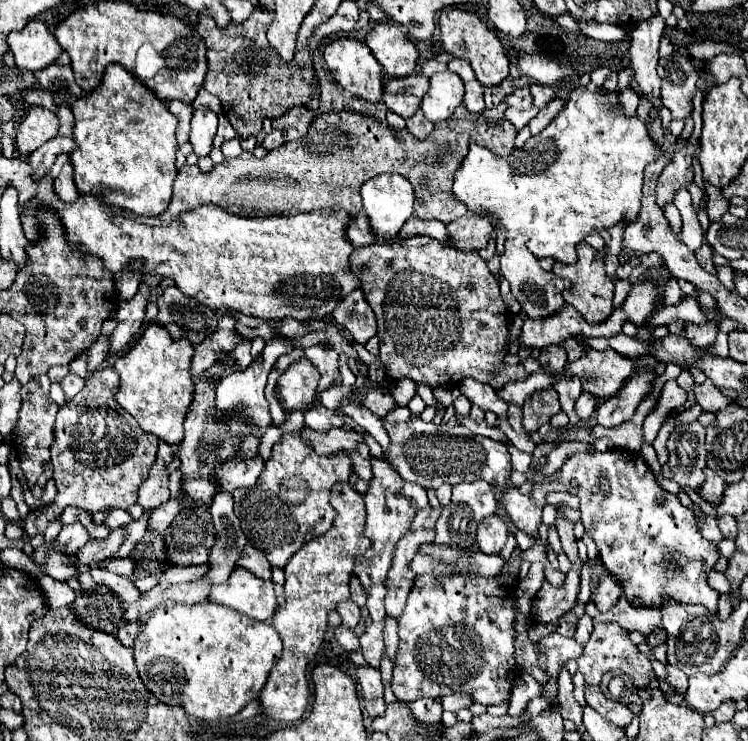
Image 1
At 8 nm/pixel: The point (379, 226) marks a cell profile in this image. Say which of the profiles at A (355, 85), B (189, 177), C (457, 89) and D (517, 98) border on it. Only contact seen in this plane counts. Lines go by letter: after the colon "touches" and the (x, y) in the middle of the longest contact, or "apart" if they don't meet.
A: apart
B: touches (390, 173)
C: apart
D: apart

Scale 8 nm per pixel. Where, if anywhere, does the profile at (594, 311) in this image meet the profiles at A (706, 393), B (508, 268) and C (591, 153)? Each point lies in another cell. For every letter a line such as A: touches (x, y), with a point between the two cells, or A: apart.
A: apart
B: touches (565, 289)
C: touches (575, 256)

